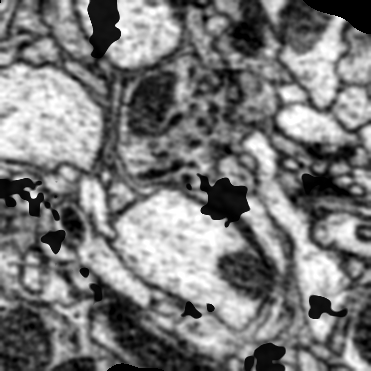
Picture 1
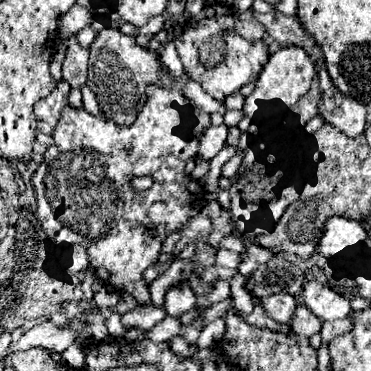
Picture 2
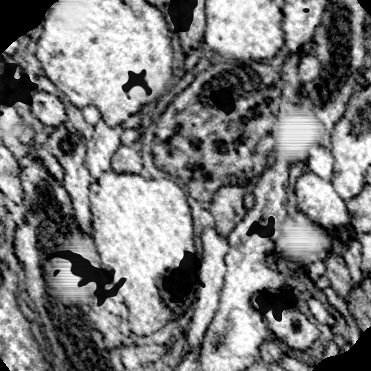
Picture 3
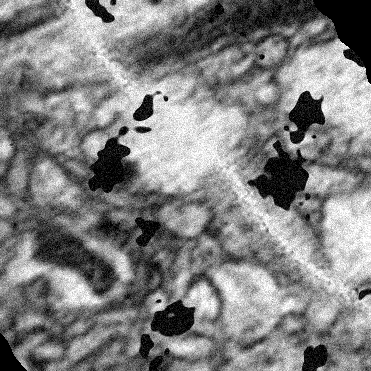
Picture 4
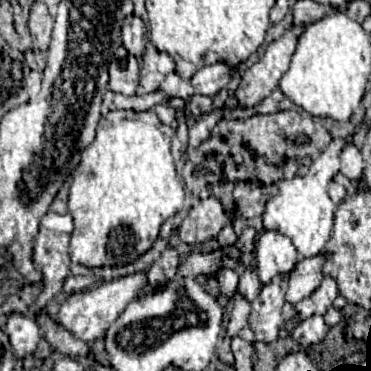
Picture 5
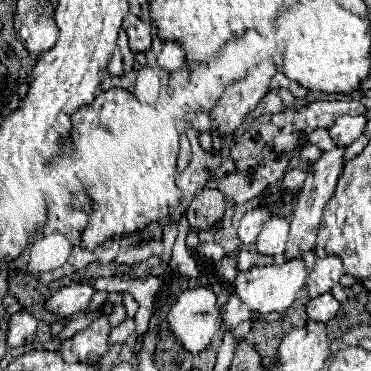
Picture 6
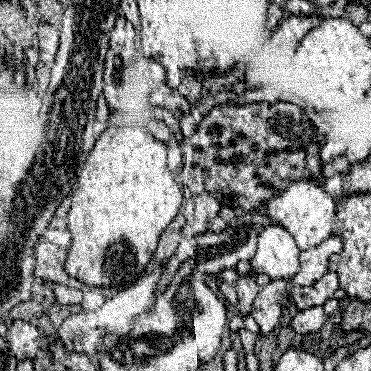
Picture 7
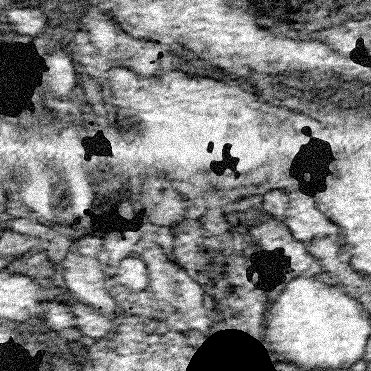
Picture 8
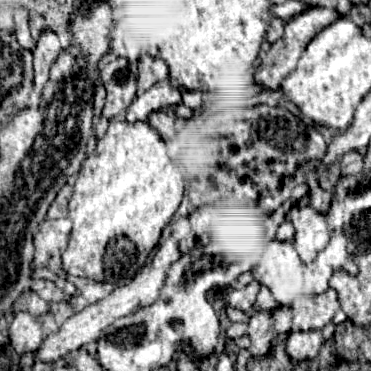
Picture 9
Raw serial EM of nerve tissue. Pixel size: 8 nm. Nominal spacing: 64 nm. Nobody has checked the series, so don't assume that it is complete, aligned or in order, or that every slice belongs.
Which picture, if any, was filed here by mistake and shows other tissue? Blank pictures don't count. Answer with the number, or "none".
2

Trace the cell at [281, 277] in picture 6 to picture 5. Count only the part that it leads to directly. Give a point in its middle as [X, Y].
[307, 276]

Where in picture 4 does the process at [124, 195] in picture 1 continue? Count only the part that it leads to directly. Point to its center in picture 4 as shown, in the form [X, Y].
[260, 127]

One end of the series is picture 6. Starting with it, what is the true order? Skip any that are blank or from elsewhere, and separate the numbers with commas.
6, 8, 4, 5, 7, 9, 3, 1

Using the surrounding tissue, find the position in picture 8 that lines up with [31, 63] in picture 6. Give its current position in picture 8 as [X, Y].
[314, 34]

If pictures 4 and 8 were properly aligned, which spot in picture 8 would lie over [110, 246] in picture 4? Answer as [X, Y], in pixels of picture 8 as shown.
[84, 174]

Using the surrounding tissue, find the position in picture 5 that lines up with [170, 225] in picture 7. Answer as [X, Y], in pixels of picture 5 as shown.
[172, 217]

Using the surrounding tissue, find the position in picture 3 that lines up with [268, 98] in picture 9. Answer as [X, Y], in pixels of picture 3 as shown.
[203, 66]

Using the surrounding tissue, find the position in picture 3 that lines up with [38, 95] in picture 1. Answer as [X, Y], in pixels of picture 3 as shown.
[123, 37]

